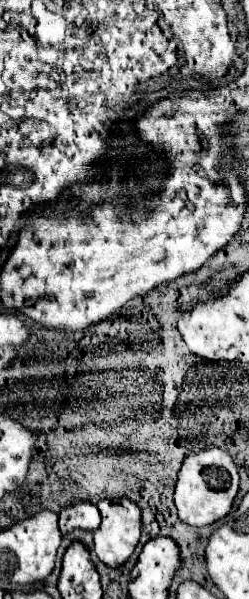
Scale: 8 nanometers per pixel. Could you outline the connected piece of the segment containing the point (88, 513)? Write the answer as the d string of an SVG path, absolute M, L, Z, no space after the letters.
M77 500L59 510L59 528L63 534L67 534L73 528L95 530L95 526L99 526L99 522L101 522L101 514L99 514L97 506L89 500Z

